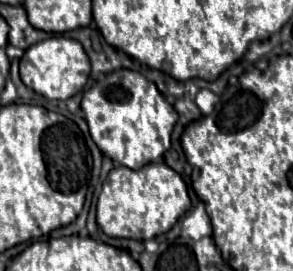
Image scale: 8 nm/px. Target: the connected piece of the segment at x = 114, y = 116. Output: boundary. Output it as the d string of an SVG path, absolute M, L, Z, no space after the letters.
M128 69L114 71L106 81L90 87L82 97L82 111L88 121L90 135L100 151L130 169L140 169L146 163L158 161L164 151L170 149L172 127L178 119L178 113L160 95L154 83Z

